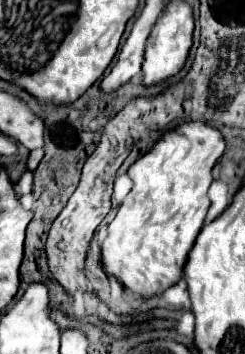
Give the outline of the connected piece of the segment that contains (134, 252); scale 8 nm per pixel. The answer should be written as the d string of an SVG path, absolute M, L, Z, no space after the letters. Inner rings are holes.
M185 122L179 128L167 132L143 158L139 158L129 168L133 190L123 200L117 216L109 224L107 238L101 244L101 266L107 276L115 278L127 292L133 292L143 300L161 296L167 288L175 286L181 280L189 250L195 244L195 238L201 232L205 214L209 210L207 190L213 180L211 168L223 152L225 140L215 128L203 122Z

